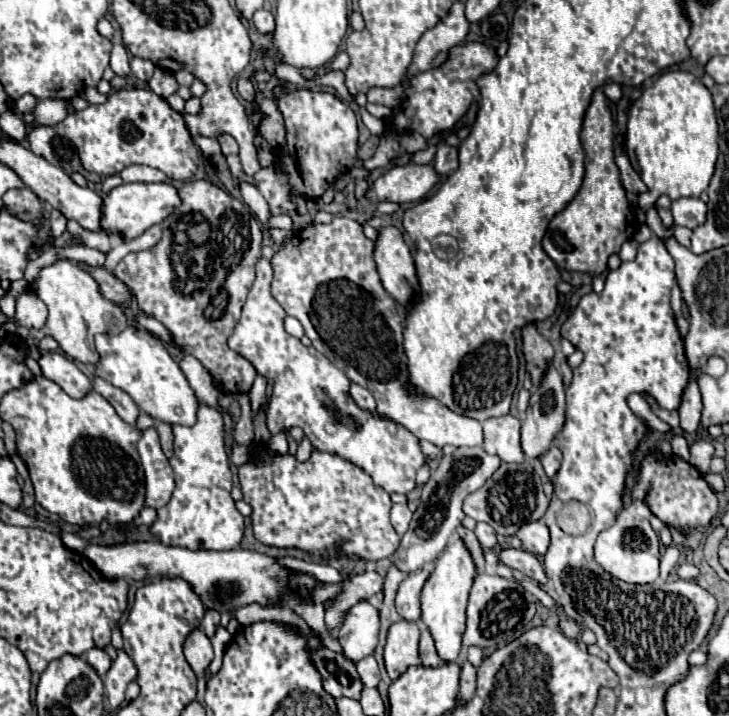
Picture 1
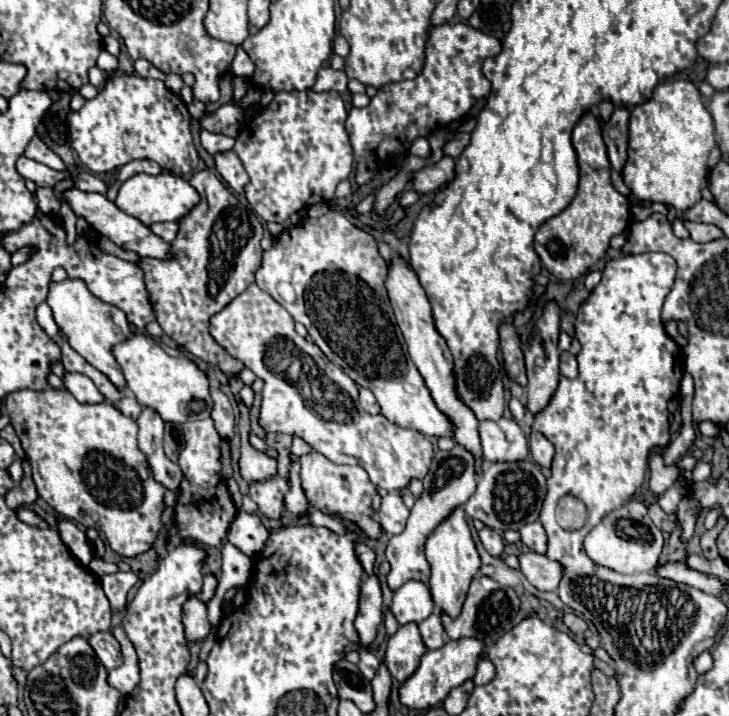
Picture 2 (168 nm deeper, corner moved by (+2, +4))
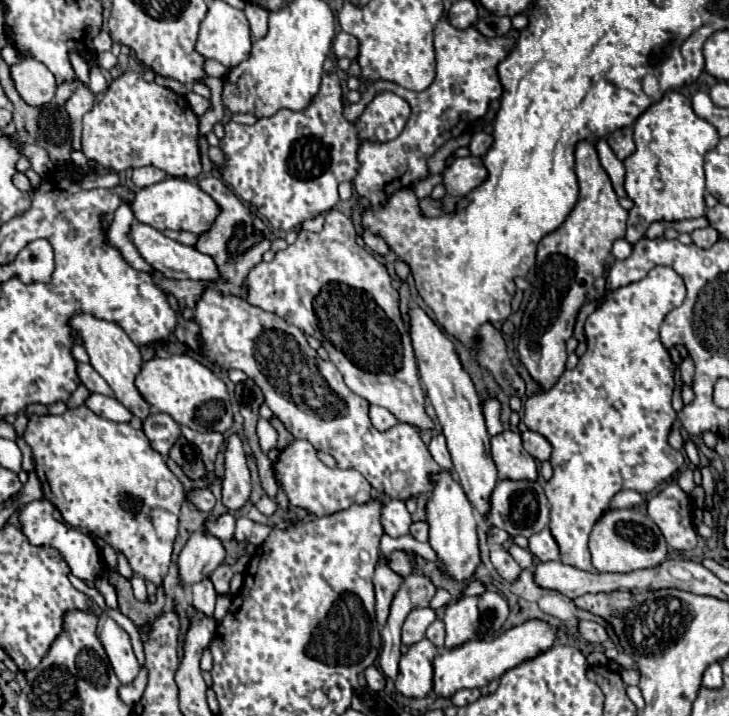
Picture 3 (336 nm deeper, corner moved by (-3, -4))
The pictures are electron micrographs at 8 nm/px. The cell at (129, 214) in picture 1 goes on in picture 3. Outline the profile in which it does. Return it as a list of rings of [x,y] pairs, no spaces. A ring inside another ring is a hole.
[[[173,176],[161,180],[153,186],[141,188],[135,194],[131,208],[139,222],[149,224],[161,232],[169,228],[169,230],[187,230],[193,234],[205,234],[221,212],[217,202],[209,194],[205,194],[197,182],[191,182],[187,178],[173,178]]]

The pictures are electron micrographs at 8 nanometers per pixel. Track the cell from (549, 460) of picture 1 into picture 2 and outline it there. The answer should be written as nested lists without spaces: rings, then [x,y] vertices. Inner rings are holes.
[[[532,432],[530,440],[528,440],[528,446],[530,446],[530,454],[534,458],[536,464],[540,464],[542,468],[550,468],[552,460],[554,460],[554,446],[548,438],[544,438],[540,432]]]

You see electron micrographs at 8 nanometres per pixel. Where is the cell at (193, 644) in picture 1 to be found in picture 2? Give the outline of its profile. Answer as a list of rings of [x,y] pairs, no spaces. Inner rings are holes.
[[[190,598],[182,608],[182,624],[188,642],[202,642],[210,634],[206,606],[200,598]]]

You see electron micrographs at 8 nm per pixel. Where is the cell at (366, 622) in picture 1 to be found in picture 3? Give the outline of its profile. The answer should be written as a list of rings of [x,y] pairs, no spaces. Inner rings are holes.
[[[383,560],[377,562],[373,584],[375,584],[375,594],[377,594],[375,610],[377,610],[377,622],[379,622],[379,624],[385,624],[385,620],[387,620],[387,616],[389,616],[391,600],[393,600],[397,588],[401,586],[401,580],[403,580],[403,576],[399,576],[397,572],[393,572],[393,570],[387,566],[387,562],[383,562]]]

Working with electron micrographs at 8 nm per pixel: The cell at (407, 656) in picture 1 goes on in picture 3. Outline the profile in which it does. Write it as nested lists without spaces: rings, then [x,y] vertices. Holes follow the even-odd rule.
[[[425,638],[399,660],[395,688],[407,698],[425,698],[433,690],[433,658],[439,650]]]

